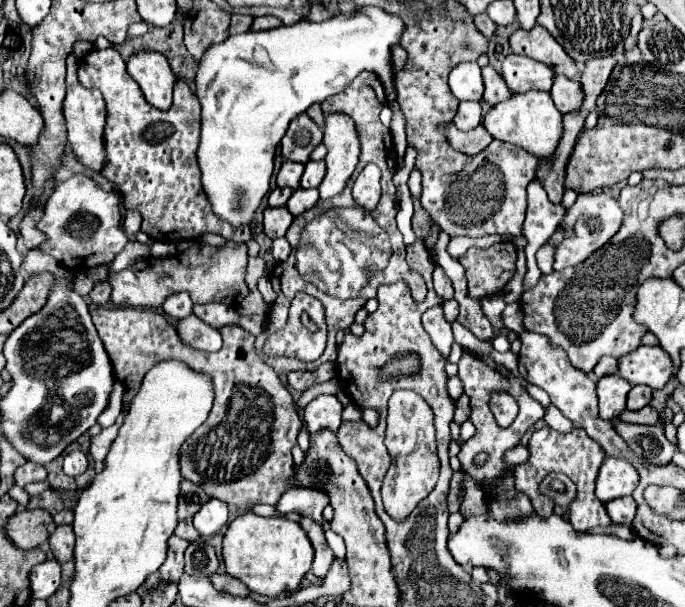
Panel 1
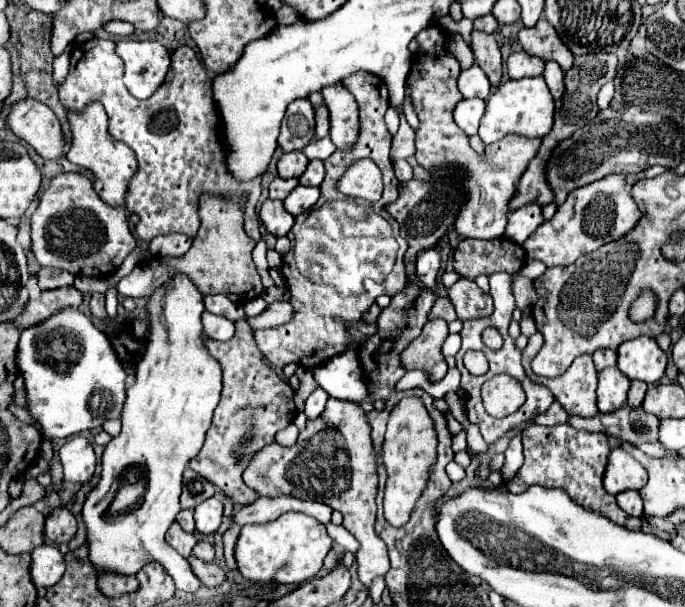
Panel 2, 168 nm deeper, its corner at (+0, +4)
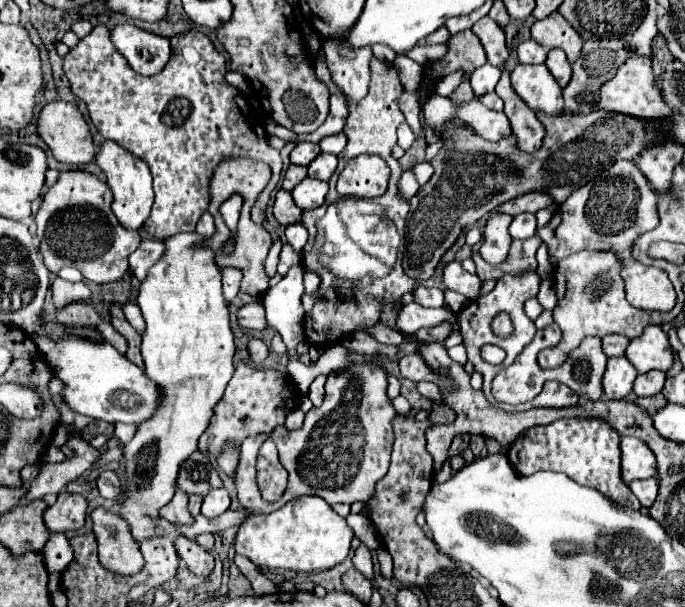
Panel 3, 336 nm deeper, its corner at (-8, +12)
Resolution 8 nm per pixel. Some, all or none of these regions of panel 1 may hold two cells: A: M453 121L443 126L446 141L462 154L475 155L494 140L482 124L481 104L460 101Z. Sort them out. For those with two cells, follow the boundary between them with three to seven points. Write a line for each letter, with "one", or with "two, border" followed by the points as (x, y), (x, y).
A: two, border (453, 121), (463, 131), (473, 129), (481, 123)

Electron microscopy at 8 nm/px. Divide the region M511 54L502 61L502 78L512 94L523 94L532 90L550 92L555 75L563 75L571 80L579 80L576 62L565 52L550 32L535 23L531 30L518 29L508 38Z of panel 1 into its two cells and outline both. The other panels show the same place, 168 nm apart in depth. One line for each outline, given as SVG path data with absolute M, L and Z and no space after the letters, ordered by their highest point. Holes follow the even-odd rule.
M535 23L531 30L518 29L508 38L512 54L527 56L546 64L556 75L579 80L576 62L565 52L550 32Z
M512 53L503 60L502 78L512 94L532 90L550 92L556 74L546 64Z

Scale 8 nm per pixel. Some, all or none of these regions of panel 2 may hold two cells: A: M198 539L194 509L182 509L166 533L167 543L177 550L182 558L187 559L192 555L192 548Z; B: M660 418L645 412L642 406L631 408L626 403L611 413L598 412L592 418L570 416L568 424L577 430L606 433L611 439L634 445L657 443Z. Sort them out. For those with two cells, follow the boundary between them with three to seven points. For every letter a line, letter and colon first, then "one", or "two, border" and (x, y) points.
A: two, border (176, 520), (186, 531), (196, 533)
B: one

